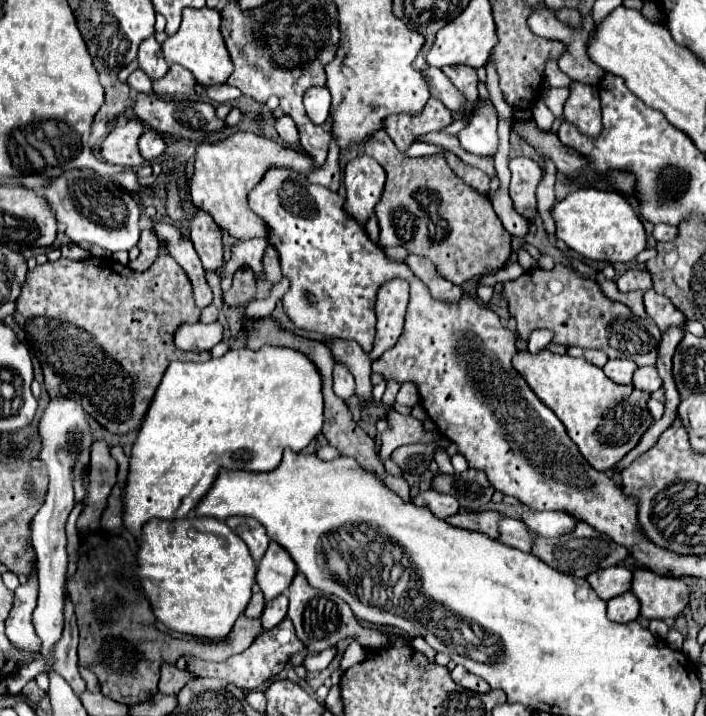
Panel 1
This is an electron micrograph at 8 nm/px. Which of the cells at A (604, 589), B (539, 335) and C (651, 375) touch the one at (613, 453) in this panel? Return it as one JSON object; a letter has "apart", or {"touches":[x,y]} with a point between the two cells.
{"A":"apart","B":{"touches":[536,352]},"C":{"touches":[641,389]}}

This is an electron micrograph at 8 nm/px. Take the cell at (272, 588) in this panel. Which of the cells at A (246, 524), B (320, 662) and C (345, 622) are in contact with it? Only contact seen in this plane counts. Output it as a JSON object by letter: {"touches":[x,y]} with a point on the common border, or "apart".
{"A":{"touches":[266,551]},"B":"apart","C":{"touches":[291,582]}}

